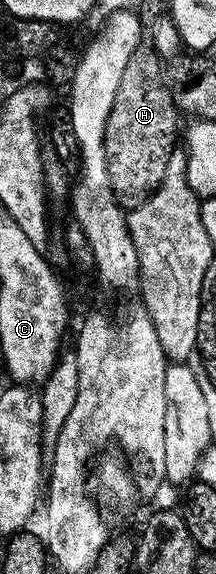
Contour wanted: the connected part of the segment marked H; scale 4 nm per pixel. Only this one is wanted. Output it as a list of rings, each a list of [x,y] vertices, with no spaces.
[[[151,46],[137,48],[123,71],[122,82],[119,83],[105,126],[106,170],[110,174],[112,193],[121,205],[143,204],[149,196],[153,196],[159,190],[168,173],[170,158],[174,154],[172,135],[176,132],[176,116],[178,117],[178,109],[160,56]]]

